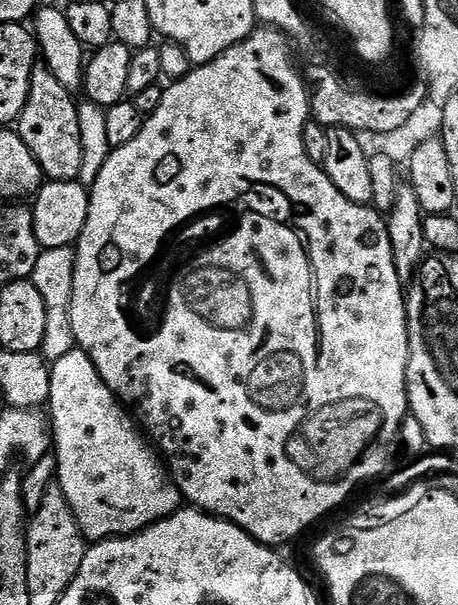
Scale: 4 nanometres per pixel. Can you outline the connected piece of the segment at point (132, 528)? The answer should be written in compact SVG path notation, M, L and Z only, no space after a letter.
M77 347L70 351L70 355L62 355L62 359L51 362L50 368L52 378L46 409L52 425L55 480L62 495L66 495L66 503L81 533L89 542L95 543L107 541L109 537L128 537L151 525L167 522L182 508L180 488L172 481L157 450L150 444L132 414L112 394L110 387L106 387L90 355Z

